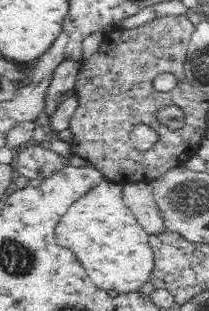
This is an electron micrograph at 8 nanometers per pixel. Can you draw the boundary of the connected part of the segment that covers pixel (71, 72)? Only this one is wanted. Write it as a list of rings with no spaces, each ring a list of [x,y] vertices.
[[[64,58],[56,67],[52,82],[48,86],[43,119],[47,119],[46,116],[50,116],[58,104],[64,100],[61,94],[73,88],[80,69],[81,63],[76,58]]]

